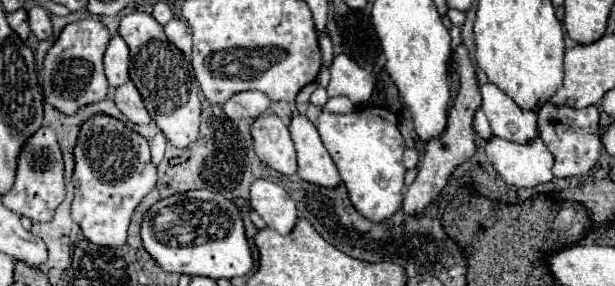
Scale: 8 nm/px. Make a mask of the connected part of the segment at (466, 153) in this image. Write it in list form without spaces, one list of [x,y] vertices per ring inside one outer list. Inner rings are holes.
[[[459,45],[455,51],[453,51],[453,59],[451,59],[451,65],[455,67],[455,71],[459,73],[461,77],[461,87],[459,87],[459,95],[455,99],[455,105],[449,109],[449,117],[447,117],[447,129],[445,133],[427,143],[425,147],[425,157],[423,157],[423,163],[419,165],[419,175],[417,179],[413,181],[413,185],[407,189],[405,193],[405,199],[403,199],[403,211],[407,215],[421,215],[435,199],[437,195],[441,193],[441,189],[447,185],[447,179],[449,175],[453,173],[453,169],[471,159],[473,153],[475,153],[475,137],[473,137],[473,115],[475,111],[481,107],[481,93],[479,93],[479,85],[477,85],[477,79],[475,79],[475,69],[469,61],[469,55],[467,55],[467,47],[465,45]]]

